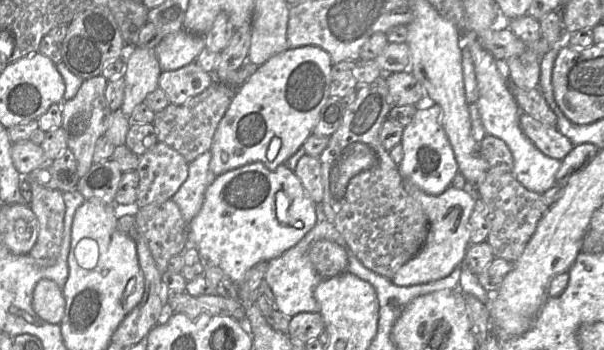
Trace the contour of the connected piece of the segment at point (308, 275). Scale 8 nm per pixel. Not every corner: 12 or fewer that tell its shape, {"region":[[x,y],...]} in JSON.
{"region":[[316,204],[316,224],[269,261],[264,280],[288,317],[320,313],[323,278],[309,257],[319,240],[345,246]]}

